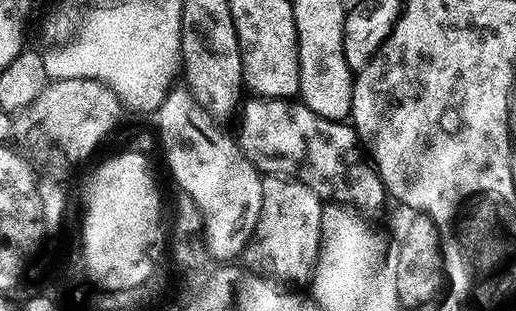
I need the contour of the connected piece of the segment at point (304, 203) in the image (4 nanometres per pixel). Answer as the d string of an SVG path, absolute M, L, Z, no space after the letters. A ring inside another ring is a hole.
M268 174L262 179L262 210L258 214L258 226L244 247L243 263L253 272L288 286L307 285L316 273L316 263L320 257L320 235L322 234L322 210L325 201L321 200L310 186L292 179L291 176Z

